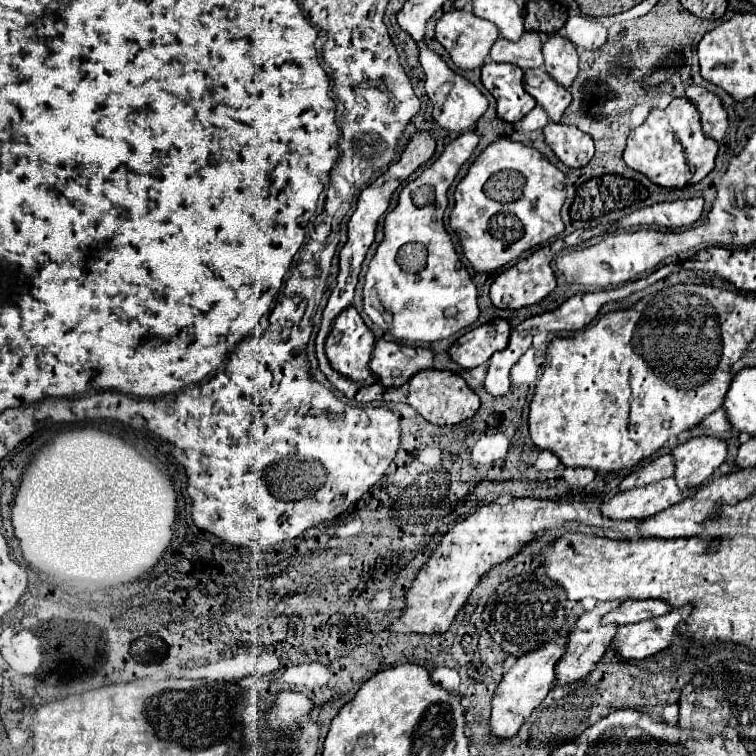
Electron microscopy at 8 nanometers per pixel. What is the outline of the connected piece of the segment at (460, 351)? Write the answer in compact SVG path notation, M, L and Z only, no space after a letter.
M495 319L487 325L475 327L461 335L451 349L447 351L451 361L461 365L463 369L473 369L483 365L495 351L507 347L509 339L509 323L505 319Z

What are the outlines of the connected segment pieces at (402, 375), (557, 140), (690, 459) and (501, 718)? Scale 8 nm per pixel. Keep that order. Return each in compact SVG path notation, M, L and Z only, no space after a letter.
M385 339L375 341L373 355L369 361L369 371L373 371L373 375L385 387L399 387L421 369L431 369L431 367L433 367L433 353L429 349L417 347L417 355L409 359L401 353L399 343Z
M547 123L545 143L553 149L557 159L567 167L585 167L593 157L593 139L571 125Z
M695 437L673 451L675 475L679 489L693 493L727 457L727 443L709 437Z
M551 641L545 647L519 657L517 663L511 667L511 671L503 675L503 679L493 695L493 701L491 701L491 721L489 721L491 737L513 739L519 733L525 719L535 711L535 707L547 697L549 689L553 687L555 663L561 659L563 653L565 653L565 647Z

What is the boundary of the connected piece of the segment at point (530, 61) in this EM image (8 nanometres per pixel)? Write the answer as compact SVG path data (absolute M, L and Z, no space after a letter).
M523 33L519 41L497 39L491 47L489 59L495 63L513 63L521 69L539 69L543 67L543 35L541 33Z

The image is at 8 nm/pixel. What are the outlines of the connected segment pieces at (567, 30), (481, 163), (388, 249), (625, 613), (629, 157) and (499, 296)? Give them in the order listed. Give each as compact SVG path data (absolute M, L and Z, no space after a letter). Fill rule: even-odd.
M585 15L569 17L563 25L563 35L581 49L599 49L607 41L607 29L603 27L603 23Z
M499 139L483 149L455 187L453 197L455 207L451 211L451 229L457 229L463 251L475 271L493 273L531 247L557 237L565 229L559 215L565 201L565 175L549 163L543 153L511 139ZM497 171L517 171L523 175L525 183L517 201L497 203L483 193L483 185Z
M471 131L453 139L433 165L425 167L415 181L403 187L397 207L385 217L385 239L365 273L363 309L375 325L389 331L395 339L433 343L473 325L479 317L477 289L467 269L459 263L453 241L443 227L447 191L477 143L479 137ZM421 189L429 189L429 203L417 207L413 193Z
M647 599L647 601L625 601L615 611L603 615L601 623L609 625L631 625L645 619L653 619L659 615L667 615L671 611L671 605L661 599Z
M685 97L673 99L667 109L651 109L643 125L635 127L627 137L623 161L649 181L667 189L683 189L699 183L715 167L717 143L703 135L697 109Z
M557 239L557 241L537 249L529 257L517 261L515 265L507 267L491 285L493 305L499 309L521 309L521 307L529 307L529 305L545 299L557 287L557 279L555 279L555 273L551 269L551 261L555 255L559 255L559 251L563 251L563 247L565 247L563 239Z

